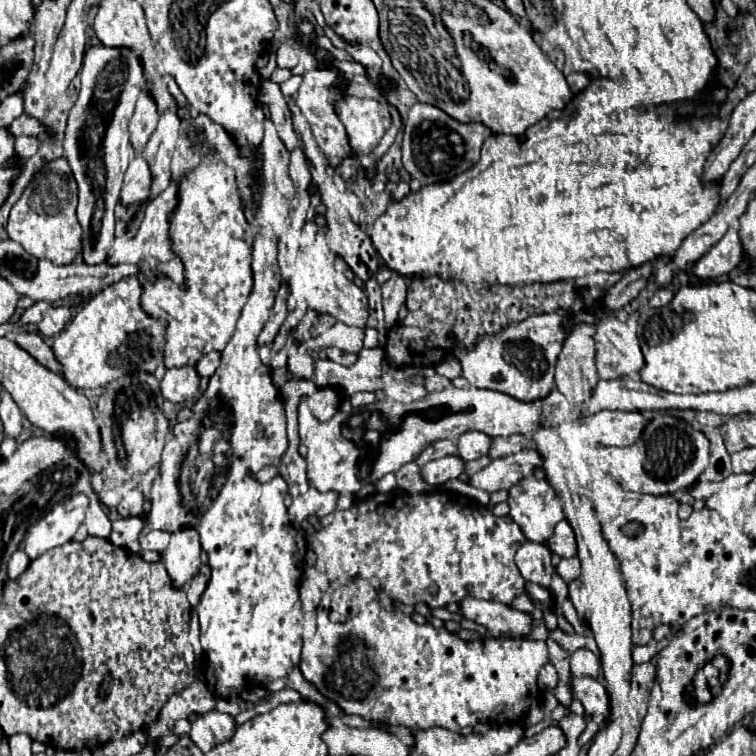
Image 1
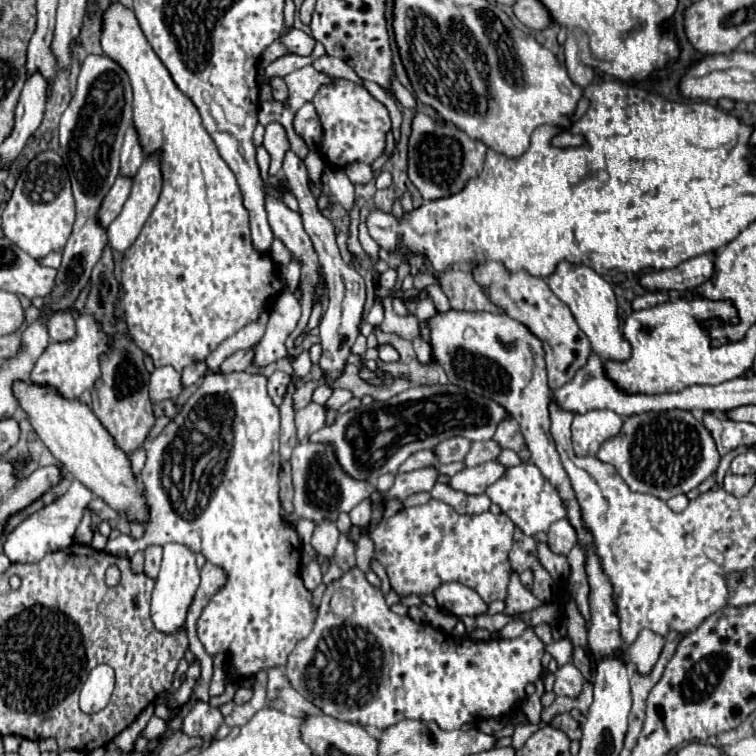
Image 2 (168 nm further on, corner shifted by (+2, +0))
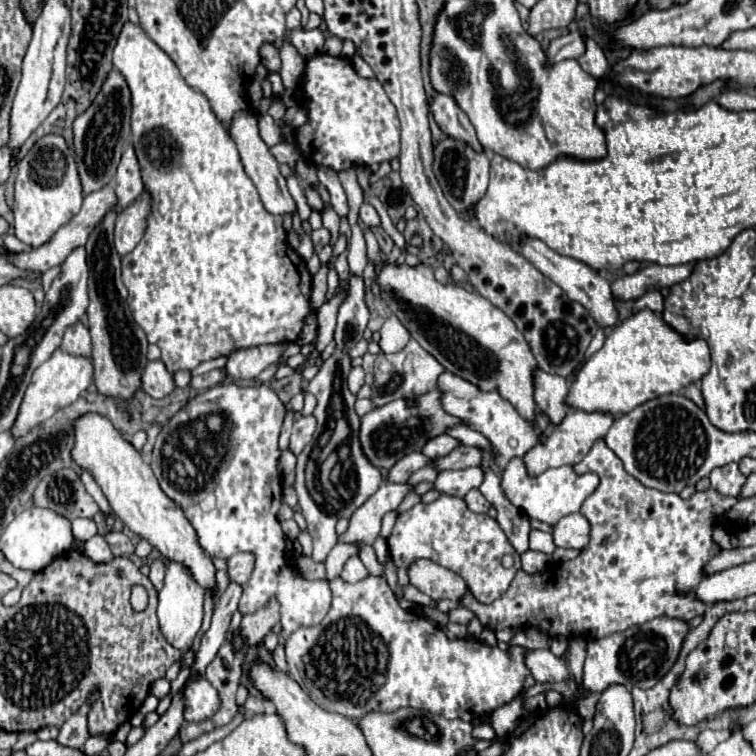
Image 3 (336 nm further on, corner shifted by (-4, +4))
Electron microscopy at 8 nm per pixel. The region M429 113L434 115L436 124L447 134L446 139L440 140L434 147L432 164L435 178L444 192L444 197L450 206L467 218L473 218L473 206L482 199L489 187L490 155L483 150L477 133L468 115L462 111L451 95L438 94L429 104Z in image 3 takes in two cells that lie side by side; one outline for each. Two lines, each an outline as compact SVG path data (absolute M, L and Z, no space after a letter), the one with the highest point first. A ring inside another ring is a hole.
M438 94L429 104L429 113L434 115L433 119L443 133L470 144L474 151L484 151L468 115L462 111L451 95Z
M448 136L435 145L432 164L435 178L444 192L444 197L460 216L473 218L473 206L482 199L489 187L490 165L490 155L487 152L474 151L470 144L459 139Z

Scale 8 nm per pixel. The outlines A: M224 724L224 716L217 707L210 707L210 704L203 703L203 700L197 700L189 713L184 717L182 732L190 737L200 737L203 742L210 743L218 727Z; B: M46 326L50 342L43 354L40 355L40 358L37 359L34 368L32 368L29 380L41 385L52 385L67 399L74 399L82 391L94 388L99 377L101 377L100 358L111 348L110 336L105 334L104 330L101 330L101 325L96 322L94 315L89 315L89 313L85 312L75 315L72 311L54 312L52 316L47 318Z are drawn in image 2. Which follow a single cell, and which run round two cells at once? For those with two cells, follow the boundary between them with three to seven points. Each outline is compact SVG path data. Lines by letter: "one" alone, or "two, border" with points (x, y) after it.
A: one
B: two, border (76, 315), (74, 317), (75, 333), (73, 337), (68, 340), (50, 341)

